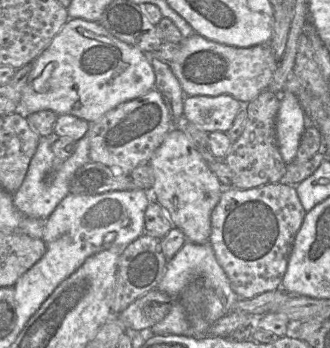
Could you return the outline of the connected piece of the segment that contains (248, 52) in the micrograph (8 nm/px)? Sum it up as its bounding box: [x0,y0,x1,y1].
[169,34,278,103]

